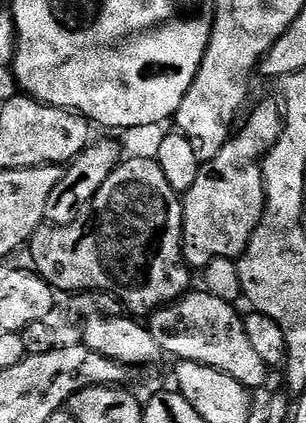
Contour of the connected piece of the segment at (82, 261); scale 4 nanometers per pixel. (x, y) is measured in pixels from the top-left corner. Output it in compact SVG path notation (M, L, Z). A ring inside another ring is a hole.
M148 156L148 158L132 158L121 161L117 166L116 171L108 177L106 184L102 184L102 188L98 188L98 192L92 197L90 205L83 212L77 213L75 220L65 226L50 226L43 225L37 228L30 243L32 249L32 262L37 274L44 278L57 291L63 290L80 290L76 292L103 292L113 295L119 305L132 316L148 316L152 311L159 310L160 307L168 305L169 302L176 301L177 298L183 298L185 294L189 293L192 282L190 267L184 260L184 203L181 195L177 193L174 188L170 186L166 175L162 172L155 157Z

